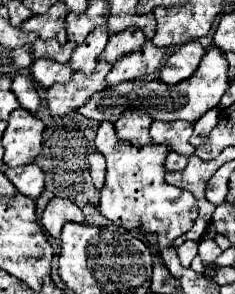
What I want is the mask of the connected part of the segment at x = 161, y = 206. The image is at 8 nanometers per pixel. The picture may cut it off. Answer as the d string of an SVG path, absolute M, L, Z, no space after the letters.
M100 122L96 134L96 150L104 154L108 162L106 182L100 190L100 212L108 220L128 230L144 228L146 232L158 234L158 238L178 238L188 228L192 228L198 216L196 198L190 192L164 182L164 160L168 148L160 144L134 148L132 144L124 144L116 138L114 126L110 122Z

